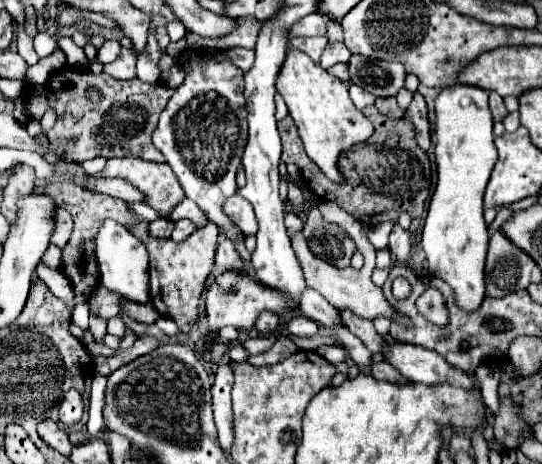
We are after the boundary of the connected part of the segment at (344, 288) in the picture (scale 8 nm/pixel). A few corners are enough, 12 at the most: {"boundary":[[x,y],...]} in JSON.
{"boundary":[[292,240],[306,284],[334,308],[372,320],[396,318],[382,288],[370,280],[374,260],[362,270],[334,268],[302,256]]}

